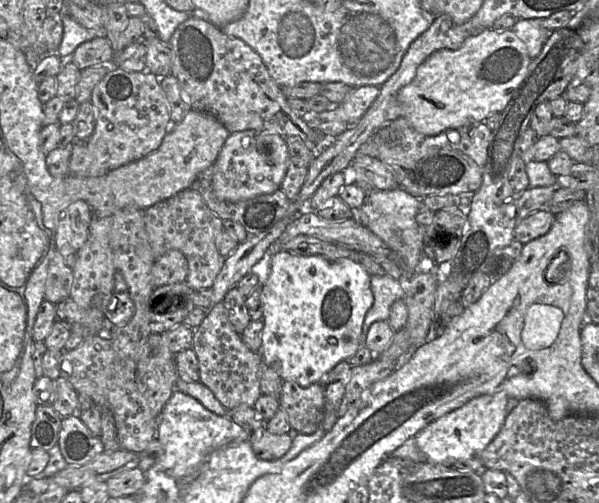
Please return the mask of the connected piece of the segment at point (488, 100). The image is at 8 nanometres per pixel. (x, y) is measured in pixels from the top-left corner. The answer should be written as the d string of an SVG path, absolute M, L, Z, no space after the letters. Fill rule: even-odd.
M485 29L468 37L456 50L432 53L418 67L412 82L397 94L403 117L412 128L427 136L483 122L491 113L505 109L531 61L526 45L511 29Z

